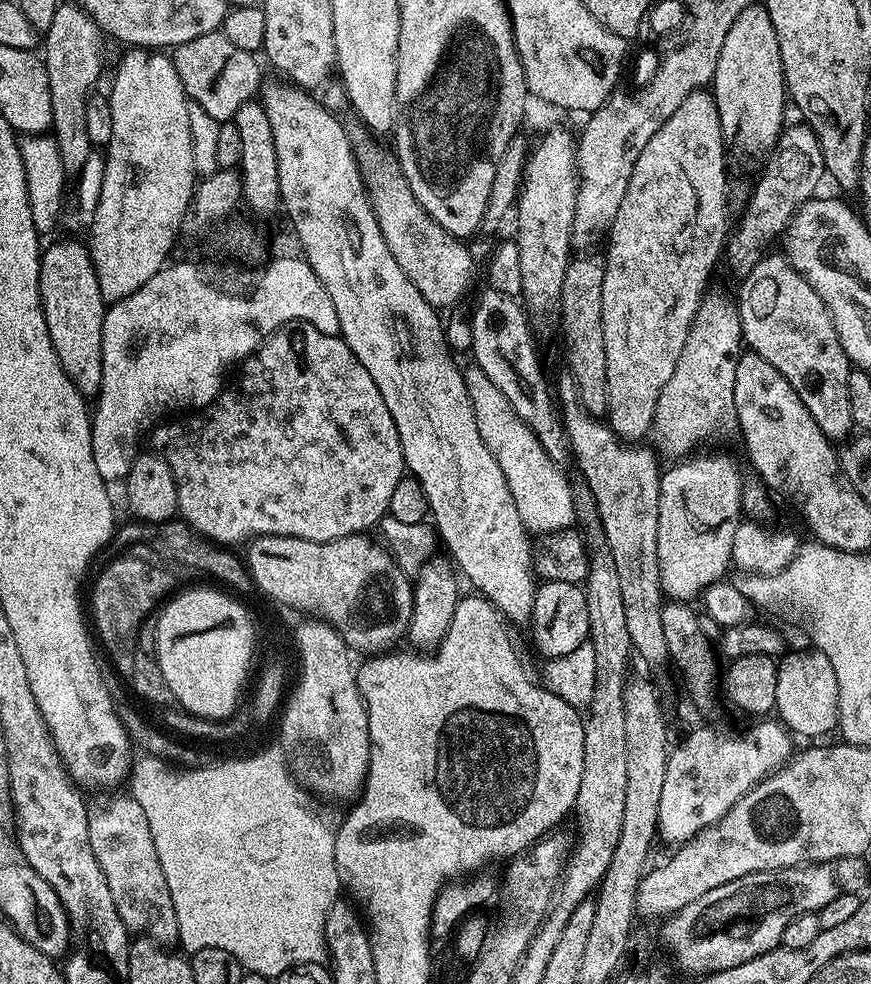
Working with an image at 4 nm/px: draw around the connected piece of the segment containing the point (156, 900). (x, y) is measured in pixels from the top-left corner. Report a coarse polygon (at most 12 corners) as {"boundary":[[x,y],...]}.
{"boundary":[[131,794],[88,809],[90,850],[129,933],[172,946],[178,914]]}

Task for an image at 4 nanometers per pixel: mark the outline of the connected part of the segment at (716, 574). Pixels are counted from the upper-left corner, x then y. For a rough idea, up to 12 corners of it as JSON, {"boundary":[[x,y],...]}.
{"boundary":[[724,452],[660,477],[660,587],[725,579],[745,481]]}

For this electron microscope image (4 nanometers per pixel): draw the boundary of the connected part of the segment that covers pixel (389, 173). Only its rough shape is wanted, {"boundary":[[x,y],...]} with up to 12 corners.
{"boundary":[[371,135],[356,161],[390,254],[432,308],[455,309],[476,264]]}

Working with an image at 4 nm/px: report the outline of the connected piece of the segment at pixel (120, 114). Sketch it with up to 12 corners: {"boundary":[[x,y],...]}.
{"boundary":[[133,47],[90,219],[108,302],[169,263],[198,183],[171,55]]}

